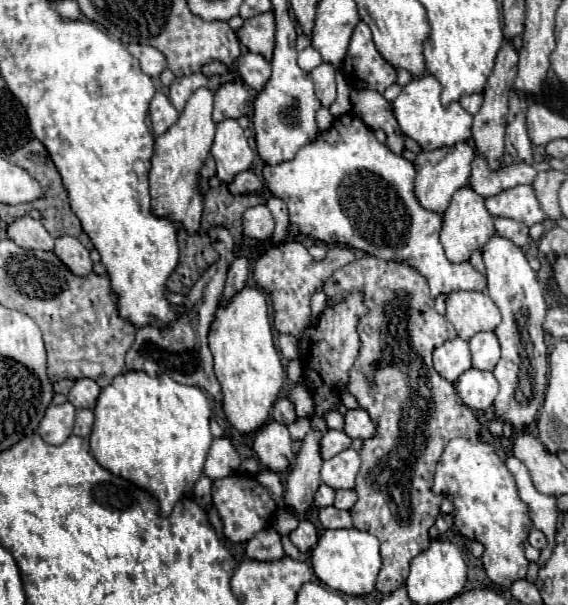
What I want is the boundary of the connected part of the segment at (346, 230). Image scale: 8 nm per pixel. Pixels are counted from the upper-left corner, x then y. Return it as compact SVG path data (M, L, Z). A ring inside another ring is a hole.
M347 113L347 115L341 115L333 121L333 125L327 129L327 131L321 131L317 133L317 137L313 141L309 141L307 145L303 145L297 153L295 159L291 161L285 161L285 163L279 163L279 165L265 165L263 171L261 171L261 177L265 181L265 187L267 191L273 195L273 197L279 197L287 203L289 207L289 223L291 225L297 225L299 231L307 237L313 237L317 241L323 241L327 245L345 245L345 247L351 247L351 249L359 249L359 251L365 251L367 255L373 255L377 259L385 259L385 261L397 261L397 263L403 263L403 265L409 265L413 267L419 275L423 275L429 283L429 289L431 289L431 299L437 299L439 295L443 293L451 293L451 291L459 291L459 289L467 289L467 291L485 291L487 289L487 279L483 273L479 273L469 261L463 261L463 263L451 263L445 253L443 253L443 247L441 247L441 241L439 241L439 233L441 233L441 227L443 227L443 213L437 213L437 211L429 211L425 209L419 199L415 197L415 165L411 161L407 161L405 157L401 155L395 155L387 145L379 143L373 129L367 127L361 117L357 117L355 113Z

